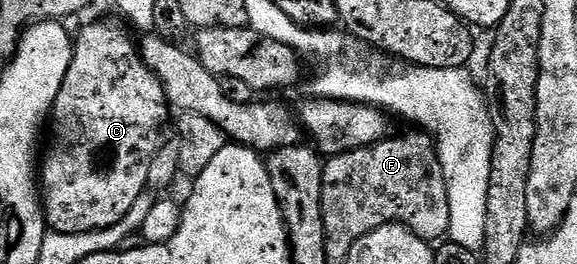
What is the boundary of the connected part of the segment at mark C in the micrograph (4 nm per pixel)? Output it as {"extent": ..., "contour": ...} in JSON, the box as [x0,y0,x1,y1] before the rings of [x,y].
{"extent":[40,20,172,234],"contour":[[[98,20],[95,24],[86,24],[79,30],[78,36],[73,37],[74,57],[68,66],[68,74],[64,74],[64,82],[60,86],[60,94],[56,94],[54,111],[48,120],[48,136],[50,132],[50,149],[45,149],[44,159],[40,164],[40,192],[44,197],[44,215],[49,231],[60,234],[84,234],[85,232],[99,232],[108,226],[116,226],[126,216],[130,215],[132,206],[143,199],[147,191],[148,170],[152,165],[152,160],[156,152],[163,144],[164,133],[162,127],[166,124],[166,119],[172,115],[172,109],[166,98],[166,91],[161,82],[156,78],[156,74],[142,60],[142,54],[136,40],[133,40],[124,29],[118,24],[113,24],[110,20]]]}

